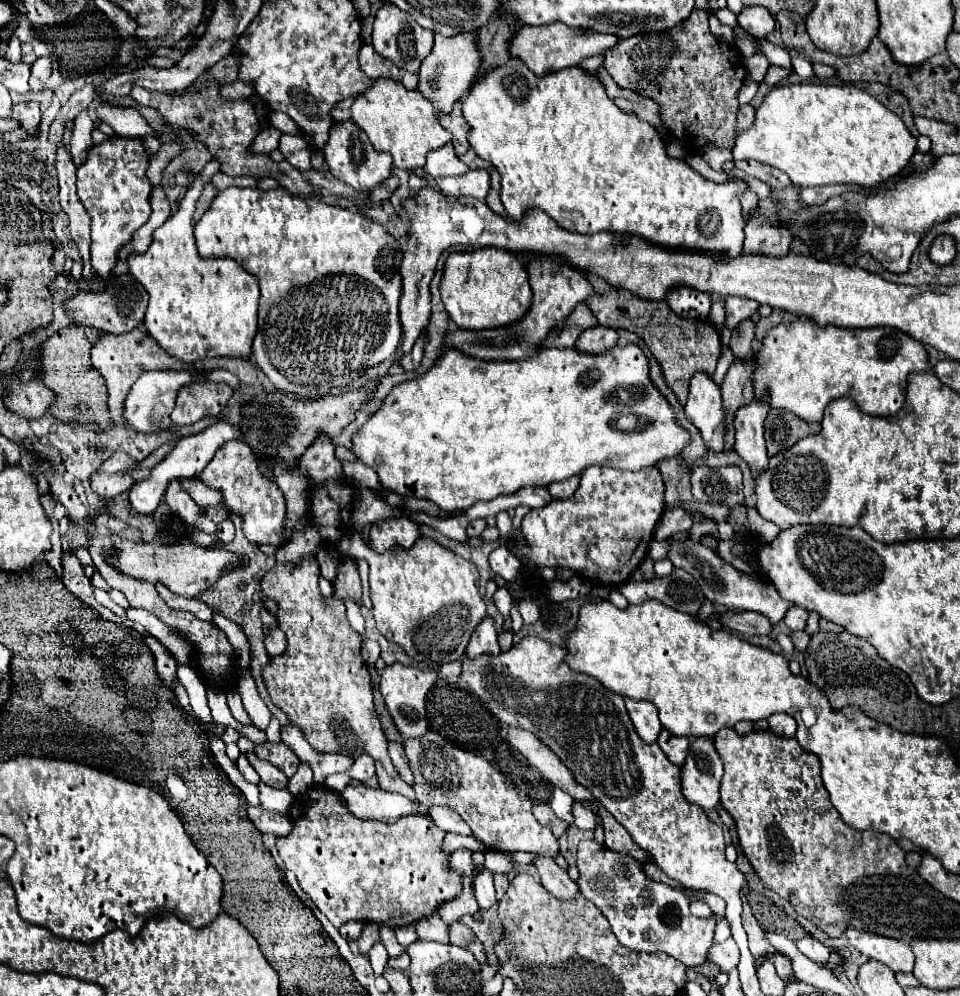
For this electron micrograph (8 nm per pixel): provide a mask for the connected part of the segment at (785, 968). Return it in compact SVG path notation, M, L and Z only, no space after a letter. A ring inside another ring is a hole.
M769 954L769 956L765 956L765 958L761 958L761 960L757 960L755 962L755 966L759 968L763 962L773 962L775 964L775 968L777 968L777 974L785 980L785 978L789 978L789 974L793 974L793 970L791 970L791 958L789 956L785 956L785 954Z

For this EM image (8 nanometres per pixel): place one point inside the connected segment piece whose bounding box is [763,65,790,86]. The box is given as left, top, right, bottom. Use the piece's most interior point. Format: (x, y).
(774, 74)

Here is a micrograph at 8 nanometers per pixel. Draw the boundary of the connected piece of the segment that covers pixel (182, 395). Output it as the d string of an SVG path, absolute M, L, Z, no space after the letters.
M197 382L183 388L177 396L175 410L171 420L177 426L189 426L205 416L217 416L233 396L233 390L227 384L215 382Z

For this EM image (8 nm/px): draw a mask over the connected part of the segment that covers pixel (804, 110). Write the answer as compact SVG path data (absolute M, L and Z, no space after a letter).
M789 84L773 88L763 104L757 108L755 124L735 138L733 158L753 158L783 170L799 188L827 186L827 184L857 184L879 186L891 176L899 174L911 156L917 152L917 138L911 136L903 120L877 102L867 92L855 86L823 86L823 84Z

